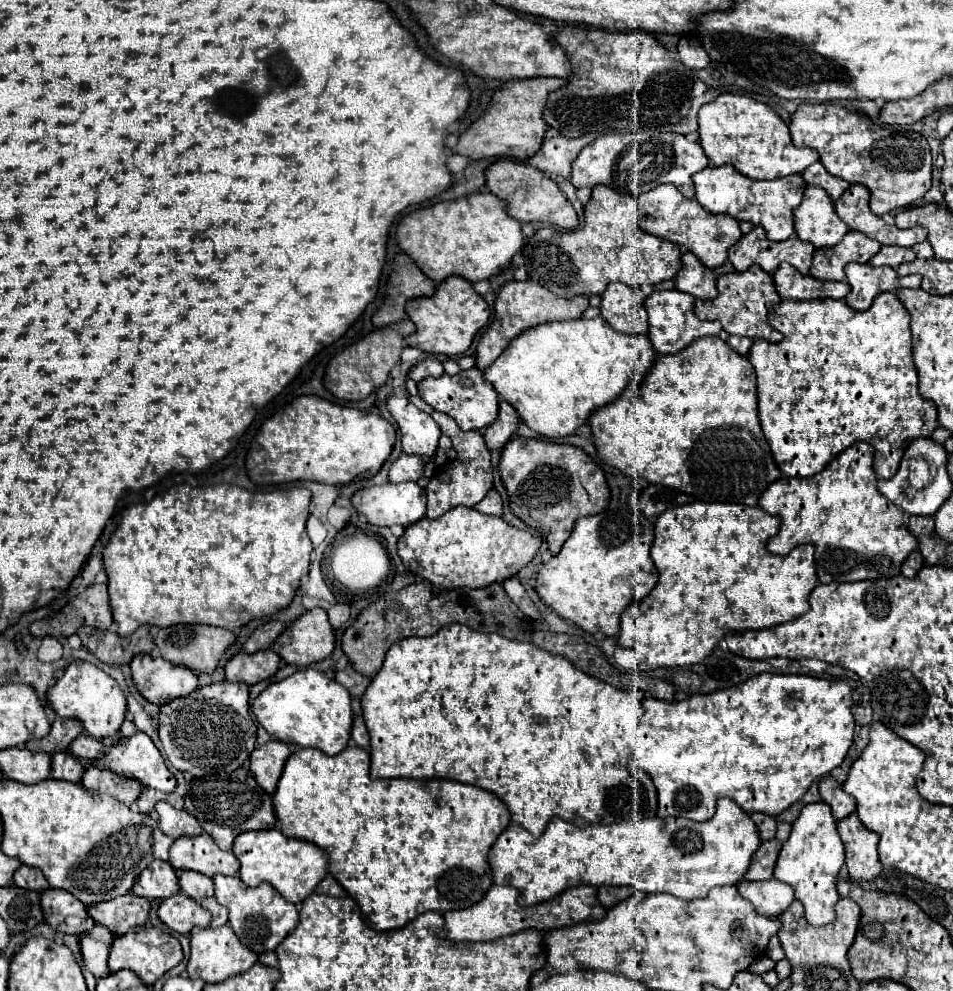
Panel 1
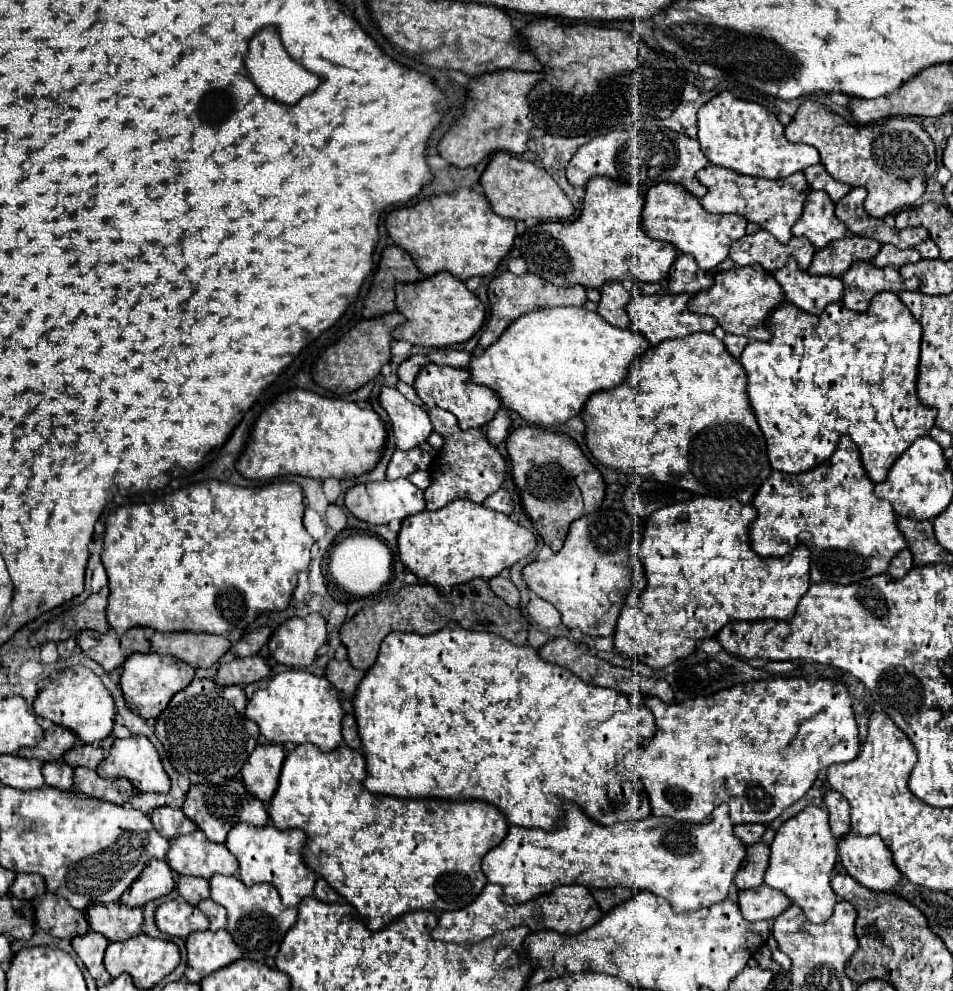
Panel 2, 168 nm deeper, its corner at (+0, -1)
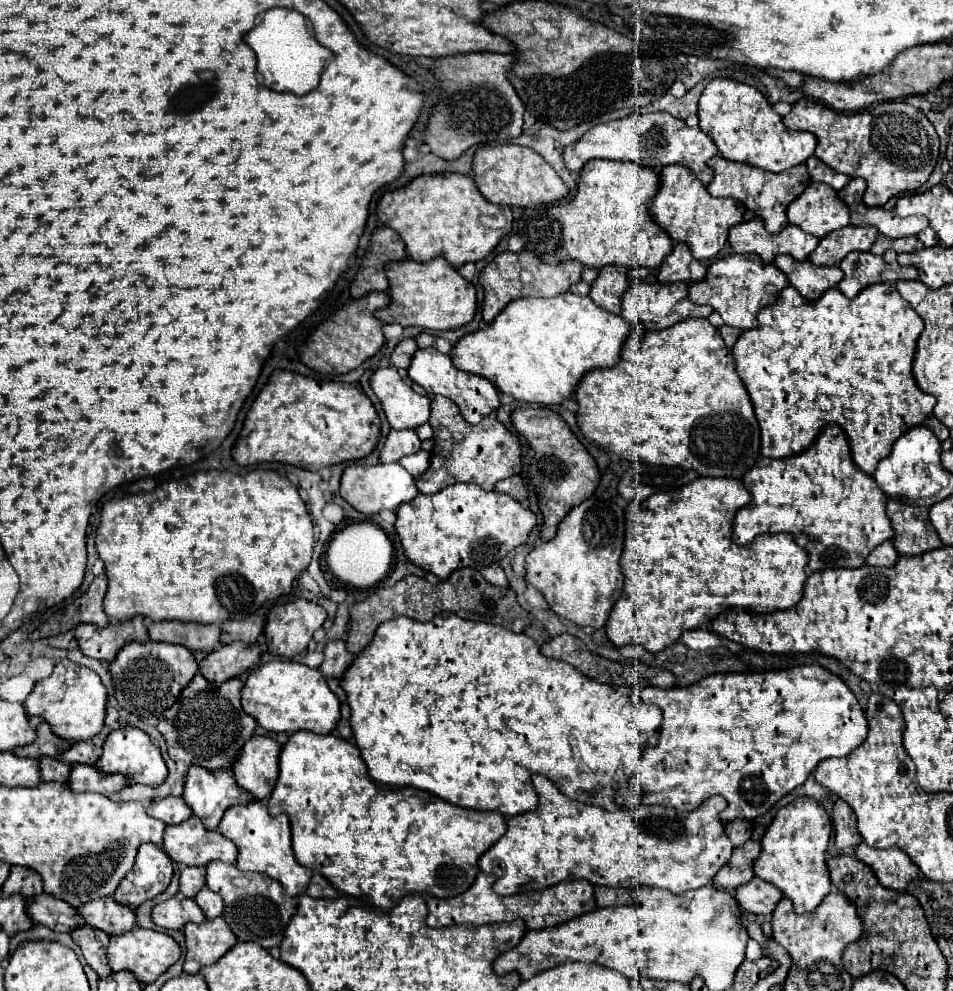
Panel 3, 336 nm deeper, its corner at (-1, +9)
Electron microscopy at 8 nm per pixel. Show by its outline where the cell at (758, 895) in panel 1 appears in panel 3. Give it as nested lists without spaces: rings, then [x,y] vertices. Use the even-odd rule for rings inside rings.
[[[752,878],[748,884],[736,888],[736,900],[742,910],[750,914],[772,914],[780,902],[782,892],[760,878]]]

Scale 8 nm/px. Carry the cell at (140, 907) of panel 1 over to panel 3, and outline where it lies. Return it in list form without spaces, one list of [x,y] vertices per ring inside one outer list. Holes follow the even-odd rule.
[[[102,898],[78,908],[88,926],[104,930],[106,934],[124,934],[136,926],[136,914],[132,908],[118,904],[114,898]]]

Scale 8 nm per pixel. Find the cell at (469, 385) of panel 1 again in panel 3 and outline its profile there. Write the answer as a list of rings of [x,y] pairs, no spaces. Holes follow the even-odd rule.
[[[426,348],[426,350],[416,350],[416,354],[412,356],[412,364],[408,368],[408,376],[420,384],[426,392],[430,394],[442,394],[446,398],[450,398],[462,412],[462,416],[470,422],[470,424],[478,424],[484,416],[492,414],[498,406],[500,406],[500,398],[498,398],[498,390],[496,386],[476,374],[466,374],[458,368],[452,366],[452,360],[448,354],[440,354],[434,348]]]

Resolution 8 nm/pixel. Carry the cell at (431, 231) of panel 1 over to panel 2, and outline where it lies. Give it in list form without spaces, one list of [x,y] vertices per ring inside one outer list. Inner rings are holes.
[[[475,188],[431,196],[411,208],[393,210],[387,216],[385,226],[391,240],[409,252],[425,278],[445,270],[463,282],[473,276],[493,274],[499,262],[513,248],[513,240],[517,236],[515,220],[497,216],[485,194]]]

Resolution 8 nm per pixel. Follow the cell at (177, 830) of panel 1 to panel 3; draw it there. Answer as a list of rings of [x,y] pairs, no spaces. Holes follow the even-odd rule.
[[[168,796],[168,798],[152,802],[146,808],[146,812],[152,818],[162,820],[164,824],[182,824],[184,820],[188,820],[192,816],[190,806],[186,806],[182,798],[174,798],[174,796]]]

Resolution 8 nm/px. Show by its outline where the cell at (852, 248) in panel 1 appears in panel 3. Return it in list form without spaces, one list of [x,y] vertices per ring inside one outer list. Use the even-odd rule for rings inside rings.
[[[848,224],[846,228],[840,228],[824,238],[820,238],[818,248],[810,254],[810,262],[816,266],[838,266],[838,262],[854,250],[868,250],[874,240],[878,238],[878,230],[870,226],[852,226]]]

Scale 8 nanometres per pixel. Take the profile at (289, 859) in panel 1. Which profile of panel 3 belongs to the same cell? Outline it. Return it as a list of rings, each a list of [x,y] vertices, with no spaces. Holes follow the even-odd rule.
[[[254,800],[244,806],[234,806],[226,810],[226,816],[218,824],[218,832],[230,838],[238,848],[236,866],[242,872],[262,872],[270,878],[278,880],[284,886],[288,896],[300,896],[306,892],[310,882],[312,870],[300,866],[292,852],[292,834],[290,834],[290,820],[286,814],[270,816],[266,806],[260,800]]]

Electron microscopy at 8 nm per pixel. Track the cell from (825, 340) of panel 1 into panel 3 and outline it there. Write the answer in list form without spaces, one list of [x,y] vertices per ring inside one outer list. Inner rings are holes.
[[[872,284],[870,288],[864,288],[854,298],[846,298],[846,296],[842,296],[842,292],[838,292],[838,288],[830,288],[830,292],[826,292],[826,296],[820,296],[818,300],[802,300],[802,296],[798,296],[798,290],[788,286],[788,288],[782,290],[776,304],[772,304],[772,306],[768,306],[768,308],[764,308],[758,313],[758,322],[760,322],[758,328],[754,328],[750,332],[742,332],[742,336],[736,340],[736,344],[732,348],[732,356],[734,356],[734,362],[736,362],[736,374],[744,382],[744,386],[750,394],[750,400],[754,404],[756,420],[758,420],[758,426],[760,426],[760,452],[764,456],[768,456],[768,458],[794,456],[794,454],[802,452],[804,448],[808,448],[814,442],[814,438],[820,434],[822,426],[826,426],[828,422],[834,422],[848,436],[854,464],[858,464],[858,468],[862,468],[862,472],[872,476],[878,462],[892,452],[892,444],[904,432],[908,432],[910,428],[922,424],[932,414],[936,398],[932,394],[922,392],[918,388],[914,376],[912,376],[912,360],[914,360],[914,352],[916,352],[916,340],[922,334],[924,322],[914,312],[914,308],[910,308],[910,304],[906,300],[902,300],[902,296],[898,294],[898,290],[892,284]]]

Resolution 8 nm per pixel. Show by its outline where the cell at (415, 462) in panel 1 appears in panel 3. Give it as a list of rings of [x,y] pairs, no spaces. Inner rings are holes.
[[[390,430],[386,444],[380,452],[380,462],[398,462],[402,456],[420,450],[420,438],[414,430]]]

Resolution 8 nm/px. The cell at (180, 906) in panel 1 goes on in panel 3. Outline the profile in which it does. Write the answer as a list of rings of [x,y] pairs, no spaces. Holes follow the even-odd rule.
[[[180,892],[172,896],[166,902],[160,902],[152,910],[152,922],[160,928],[172,928],[172,930],[182,930],[188,922],[204,922],[206,916],[200,910],[200,906],[182,896]]]

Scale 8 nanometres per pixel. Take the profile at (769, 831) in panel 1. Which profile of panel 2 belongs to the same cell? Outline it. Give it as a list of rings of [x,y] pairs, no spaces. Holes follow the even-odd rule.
[[[741,824],[741,826],[735,826],[735,836],[743,844],[747,844],[747,846],[761,842],[763,832],[765,832],[765,826],[763,824]]]

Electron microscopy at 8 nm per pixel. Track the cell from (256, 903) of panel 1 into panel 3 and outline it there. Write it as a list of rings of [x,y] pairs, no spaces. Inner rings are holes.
[[[210,862],[206,866],[206,886],[222,896],[224,900],[224,920],[230,930],[236,934],[240,942],[252,940],[262,948],[280,946],[286,924],[296,912],[296,904],[292,896],[286,896],[282,884],[270,876],[262,876],[258,872],[242,872],[234,864],[226,862]],[[258,926],[258,928],[252,928]]]

